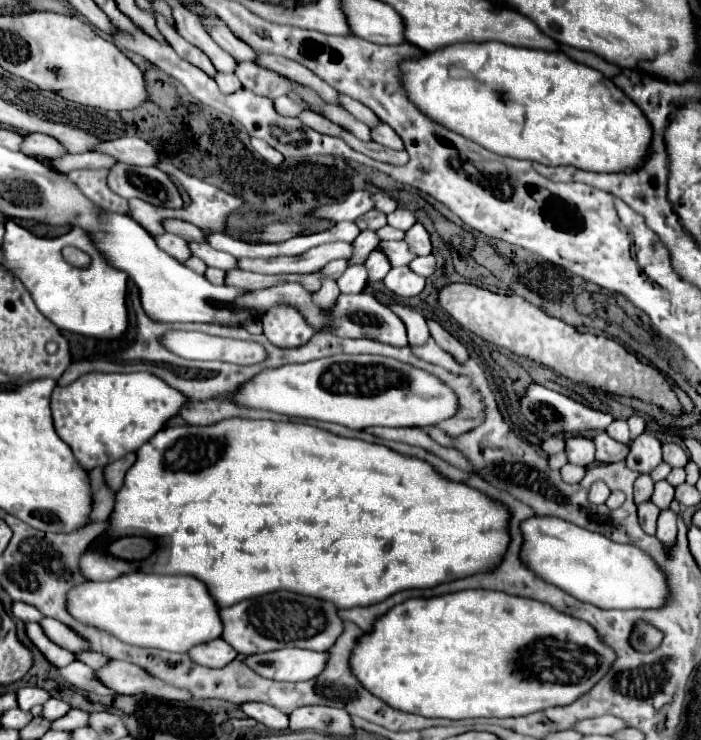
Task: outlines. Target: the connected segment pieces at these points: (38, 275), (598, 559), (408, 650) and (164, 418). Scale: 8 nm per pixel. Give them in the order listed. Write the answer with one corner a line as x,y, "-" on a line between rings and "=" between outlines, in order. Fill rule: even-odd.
8,220
2,248
4,248
4,266
8,270
12,270
16,274
16,278
22,280
22,284
32,294
38,310
50,322
54,322
60,330
82,334
82,336
88,336
88,338
94,336
98,340
120,340
126,334
126,330
128,330
128,310
126,310
126,282
128,282
128,276
122,270
114,270
114,266
108,266
108,262
100,254
100,250
96,250
96,246
92,246
92,236
86,230
72,228
64,236
40,238
40,236
34,236
32,232
28,232
26,228
18,226
14,220
-
64,246
76,246
76,248
84,250
92,258
90,268
80,270
80,268
74,268
68,262
64,262
64,258
62,258
62,248
=
556,516
526,518
520,524
520,530
522,530
522,538
524,538
522,550
520,550
520,560
524,560
524,564
528,564
528,570
532,570
534,574
540,574
540,578
544,578
546,582
552,582
552,586
558,586
564,592
572,594
576,600
596,604
598,608
628,610
628,608
660,608
668,598
668,586
666,586
664,572
660,572
658,566
654,564
654,560
636,546
612,542
610,538
606,538
598,532
590,532
586,528
580,528
576,524
560,520
=
460,590
444,596
432,596
432,598
410,598
402,604
396,604
392,610
388,610
384,616
380,616
372,630
366,632
366,636
360,640
360,646
352,650
352,674
360,678
360,684
366,690
372,690
376,698
384,698
388,706
394,710
404,710
410,714
420,714
426,718
450,718
450,720
462,720
462,718
508,718
508,716
526,716
538,710
546,710
550,706
566,706
586,694
610,668
614,662
614,652
604,646
596,634
596,630
572,616
566,616
558,610
554,610
548,604
542,604
538,600
510,596
504,592
492,592
492,590
=
90,372
68,386
56,386
50,398
56,434
72,448
84,470
102,468
136,452
142,444
150,442
168,420
178,416
186,404
190,404
190,398
184,398
180,390
168,386
162,378
150,372

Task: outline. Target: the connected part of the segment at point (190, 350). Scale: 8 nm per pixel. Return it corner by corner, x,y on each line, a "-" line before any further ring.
172,330
160,336
162,346
188,360
221,360
241,366
253,365
266,358
265,349
256,342
216,338
202,332

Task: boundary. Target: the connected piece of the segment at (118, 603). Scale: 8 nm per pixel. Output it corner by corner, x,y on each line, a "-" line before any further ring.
124,574
108,582
84,582
68,592
68,612
84,626
96,626
122,642
140,648
188,652
192,646
222,634
218,606
208,588
192,576

